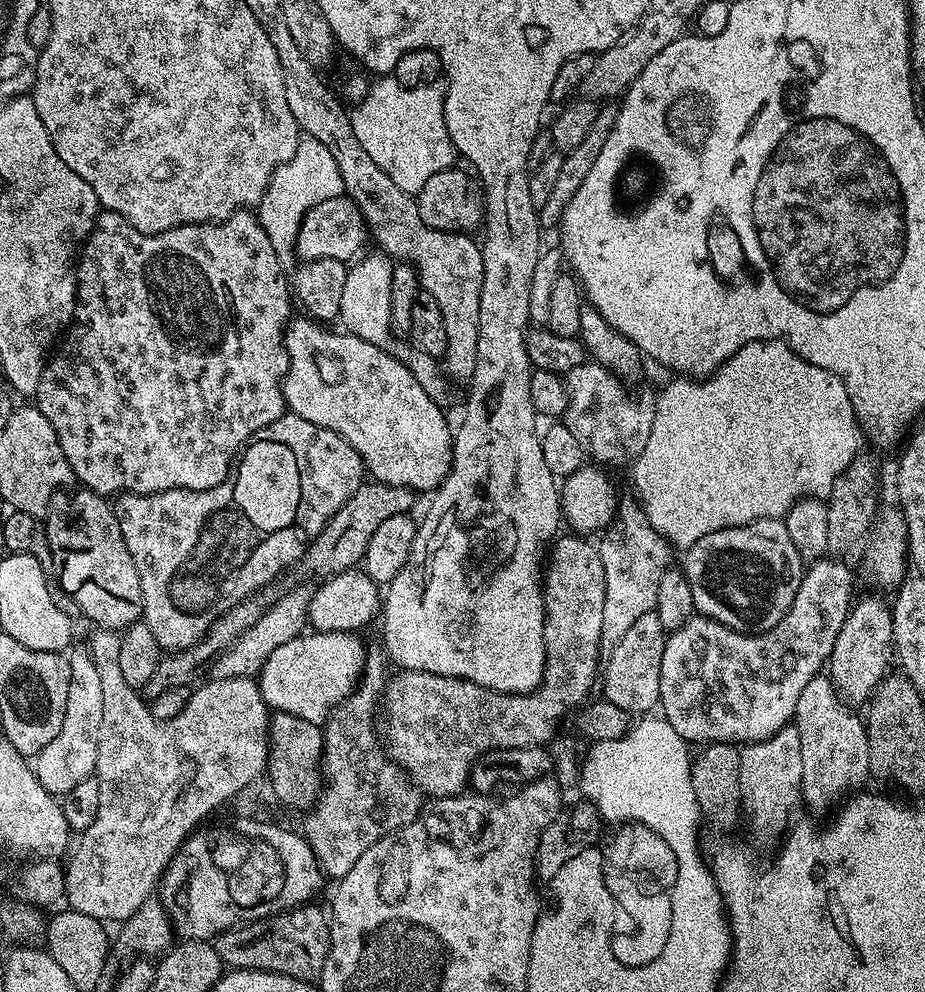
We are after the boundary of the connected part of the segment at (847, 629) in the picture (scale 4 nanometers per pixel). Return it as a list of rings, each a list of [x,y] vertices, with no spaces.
[[[864,596],[848,609],[846,622],[838,630],[838,639],[826,665],[826,675],[836,687],[840,699],[849,706],[867,705],[872,692],[889,675],[888,663],[893,663],[892,609],[880,596]]]

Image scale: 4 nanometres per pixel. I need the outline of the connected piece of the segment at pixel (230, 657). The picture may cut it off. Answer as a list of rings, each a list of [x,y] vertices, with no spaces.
[[[311,587],[300,588],[297,592],[288,592],[285,596],[283,593],[266,610],[266,614],[262,614],[262,618],[258,618],[258,622],[254,622],[254,626],[250,626],[250,630],[246,630],[246,634],[242,634],[242,638],[238,638],[238,642],[234,642],[232,648],[217,658],[216,663],[210,669],[211,675],[218,680],[242,678],[243,676],[255,677],[278,646],[285,645],[290,639],[305,631],[312,593]]]

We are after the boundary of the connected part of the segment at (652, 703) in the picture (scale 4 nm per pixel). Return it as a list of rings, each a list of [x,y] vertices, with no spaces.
[[[656,611],[646,613],[632,623],[630,630],[622,637],[622,642],[615,647],[614,652],[602,668],[602,682],[604,678],[603,699],[609,700],[614,706],[618,706],[623,712],[629,714],[648,714],[660,703],[660,679],[662,678],[662,650],[666,633],[662,622],[658,622]]]

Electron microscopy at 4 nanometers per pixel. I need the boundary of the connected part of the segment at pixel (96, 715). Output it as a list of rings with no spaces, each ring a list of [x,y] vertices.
[[[87,651],[71,653],[70,694],[66,694],[66,718],[62,718],[62,730],[34,758],[34,771],[38,782],[50,795],[62,798],[78,782],[93,779],[98,762],[98,738],[102,730],[102,681],[98,666],[94,664]]]

